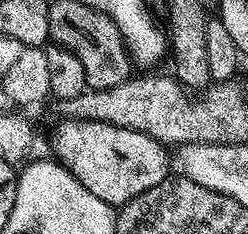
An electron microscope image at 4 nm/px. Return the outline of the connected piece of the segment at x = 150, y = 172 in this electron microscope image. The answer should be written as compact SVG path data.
M68 120L59 122L53 129L52 156L91 195L103 199L103 203L114 207L126 205L135 195L143 195L143 191L170 176L170 154L153 137L102 121Z

